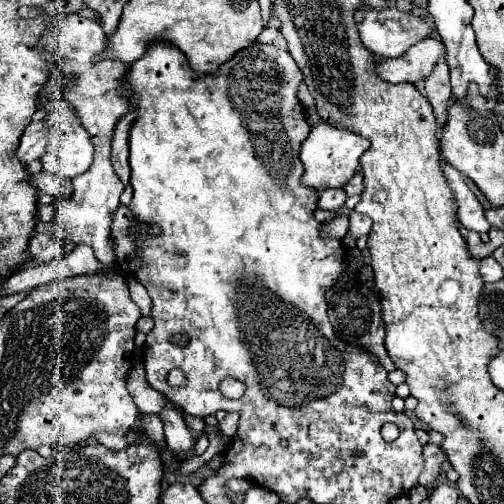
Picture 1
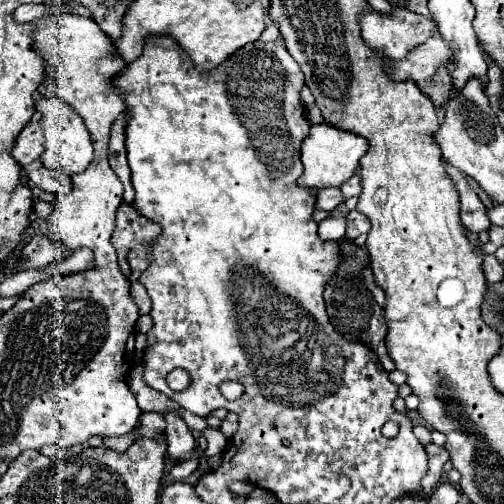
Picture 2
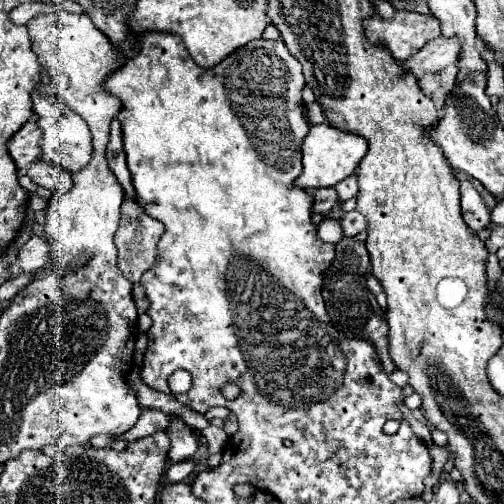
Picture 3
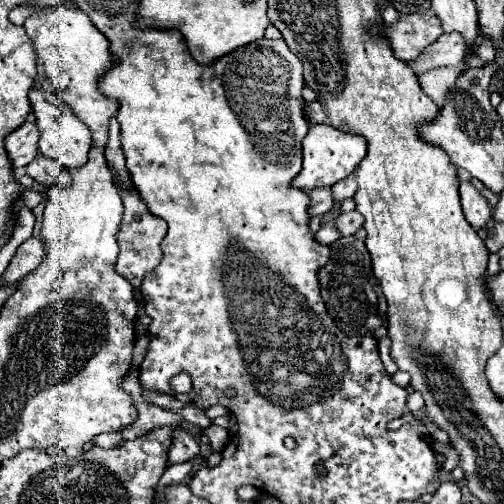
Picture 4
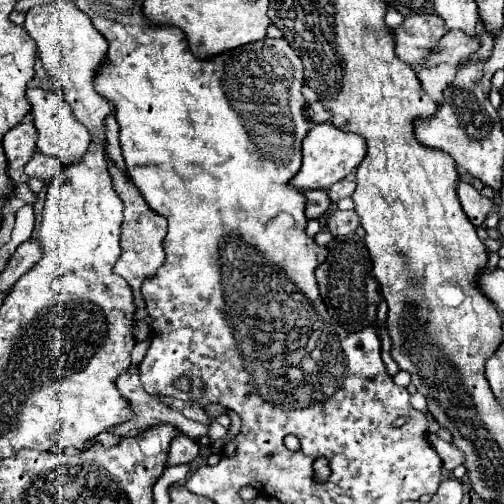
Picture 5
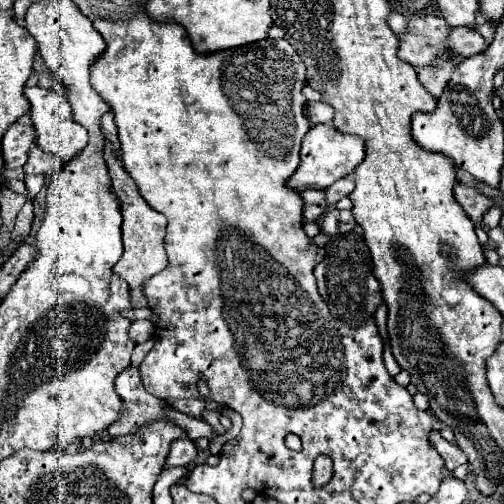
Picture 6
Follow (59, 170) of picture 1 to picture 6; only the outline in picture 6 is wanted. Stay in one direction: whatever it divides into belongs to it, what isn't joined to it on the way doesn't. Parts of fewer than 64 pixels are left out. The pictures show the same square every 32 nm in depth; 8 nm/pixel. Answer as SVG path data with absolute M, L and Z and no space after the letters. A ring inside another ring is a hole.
M26 88L24 94L30 102L32 124L34 124L36 134L38 134L36 144L40 144L40 148L44 152L50 152L56 158L60 158L64 164L70 162L72 158L76 158L88 144L88 132L78 122L74 122L72 108L70 108L68 100L54 90L42 90L42 88Z

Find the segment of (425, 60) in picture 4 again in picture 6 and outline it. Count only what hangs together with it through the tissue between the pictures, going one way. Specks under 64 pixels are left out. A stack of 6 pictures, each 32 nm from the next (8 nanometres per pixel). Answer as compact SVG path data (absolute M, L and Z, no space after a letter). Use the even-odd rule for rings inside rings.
M468 28L450 30L446 44L448 44L446 52L450 52L452 58L464 58L464 60L474 54L480 54L482 48L486 48L484 38L476 30L468 30Z

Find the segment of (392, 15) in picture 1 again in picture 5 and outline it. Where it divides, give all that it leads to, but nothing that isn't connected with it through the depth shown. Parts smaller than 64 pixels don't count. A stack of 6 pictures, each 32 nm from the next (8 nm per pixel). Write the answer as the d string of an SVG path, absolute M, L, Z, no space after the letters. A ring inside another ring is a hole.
M414 14L406 16L404 22L392 30L396 56L410 66L420 66L428 56L428 50L438 44L438 40L446 34L444 20L436 14Z

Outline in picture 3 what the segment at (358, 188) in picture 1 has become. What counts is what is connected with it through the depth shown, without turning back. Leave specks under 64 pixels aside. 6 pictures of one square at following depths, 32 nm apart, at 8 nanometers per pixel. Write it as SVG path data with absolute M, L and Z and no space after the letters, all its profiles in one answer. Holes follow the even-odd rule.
M352 174L350 178L342 180L338 186L336 186L336 192L340 196L340 200L348 200L348 198L354 198L358 194L358 180L356 180L356 174Z

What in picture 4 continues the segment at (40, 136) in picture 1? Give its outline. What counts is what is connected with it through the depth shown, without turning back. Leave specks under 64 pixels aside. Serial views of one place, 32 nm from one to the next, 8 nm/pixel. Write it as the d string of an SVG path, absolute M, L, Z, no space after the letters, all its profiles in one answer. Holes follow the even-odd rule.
M26 120L18 130L14 130L6 138L6 152L14 168L24 168L28 166L28 162L36 158L36 154L40 152L38 138L40 138L40 130L32 120Z

